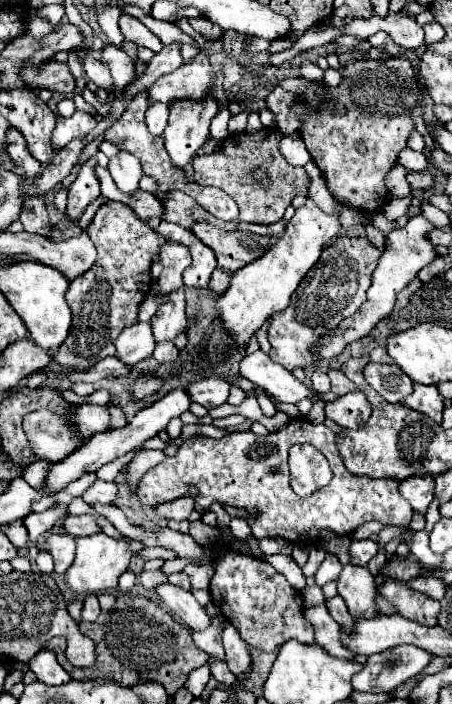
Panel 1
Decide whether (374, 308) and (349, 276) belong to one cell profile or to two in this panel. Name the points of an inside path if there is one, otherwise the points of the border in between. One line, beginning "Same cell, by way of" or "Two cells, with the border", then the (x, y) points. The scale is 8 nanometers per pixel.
Two cells, with the border (338, 326), (344, 320), (354, 316), (362, 307), (362, 304), (366, 303), (368, 288), (372, 285), (372, 274), (382, 254)

